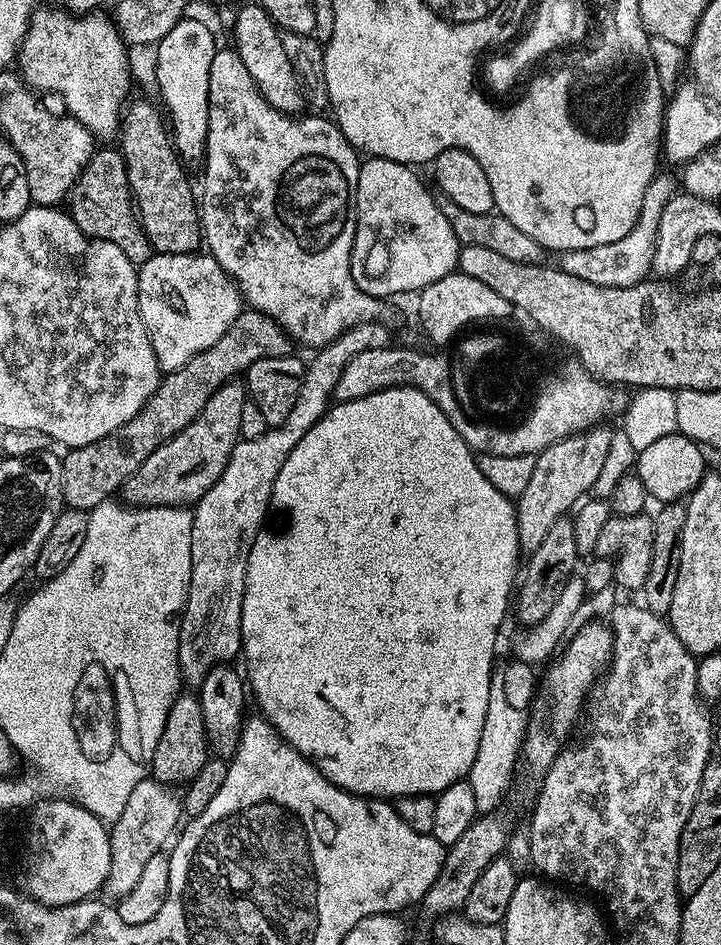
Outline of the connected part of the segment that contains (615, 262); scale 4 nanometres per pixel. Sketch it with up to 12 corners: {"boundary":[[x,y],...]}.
{"boundary":[[653,176],[618,242],[559,253],[560,271],[607,288],[641,283],[677,177]]}

